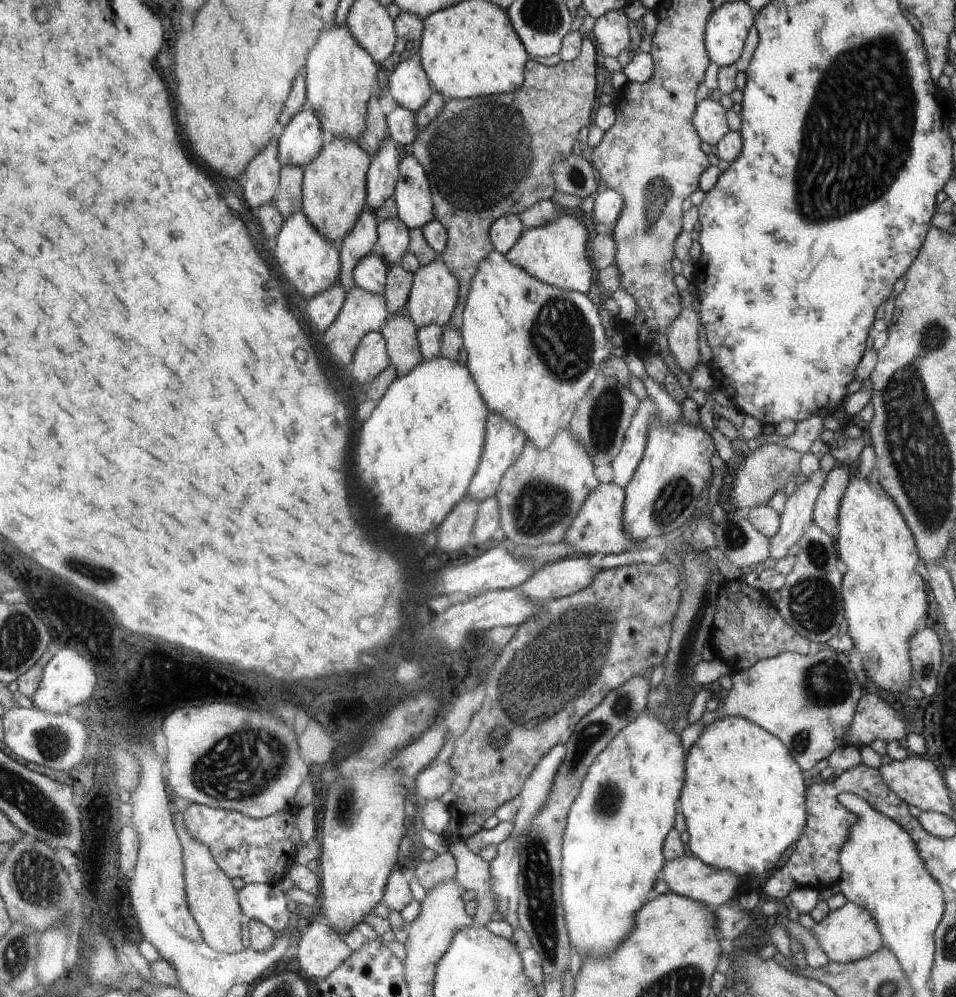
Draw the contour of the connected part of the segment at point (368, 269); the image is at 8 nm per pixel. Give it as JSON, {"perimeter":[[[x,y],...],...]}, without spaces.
{"perimeter":[[[376,251],[364,257],[355,266],[353,272],[355,286],[363,288],[366,292],[382,295],[385,291],[389,267]]]}

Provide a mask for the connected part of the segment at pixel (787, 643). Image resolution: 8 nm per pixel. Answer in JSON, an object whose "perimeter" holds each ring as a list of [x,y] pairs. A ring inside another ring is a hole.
{"perimeter":[[[744,578],[724,580],[720,584],[708,644],[710,656],[722,659],[733,673],[752,668],[759,660],[769,659],[785,652],[813,655],[828,648],[828,644],[816,643],[800,636],[782,618],[767,594],[749,586]]]}

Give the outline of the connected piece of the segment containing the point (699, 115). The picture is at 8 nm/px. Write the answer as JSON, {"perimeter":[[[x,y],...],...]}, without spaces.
{"perimeter":[[[705,99],[697,102],[693,125],[706,148],[717,145],[730,131],[726,121],[726,111],[718,101]]]}

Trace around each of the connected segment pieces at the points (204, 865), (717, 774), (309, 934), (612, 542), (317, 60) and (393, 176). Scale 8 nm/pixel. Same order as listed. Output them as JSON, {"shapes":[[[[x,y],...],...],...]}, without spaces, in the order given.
{"shapes":[[[[174,810],[174,813],[171,814],[173,825],[183,848],[185,895],[189,911],[210,948],[221,953],[239,953],[245,949],[240,937],[240,924],[247,918],[238,904],[232,879],[216,864],[209,848],[186,830],[183,813],[178,810]]],[[[723,716],[716,719],[713,723],[704,726],[700,736],[696,739],[696,742],[686,751],[685,754],[685,779],[680,793],[678,807],[684,814],[685,823],[687,826],[689,839],[689,850],[692,855],[698,857],[702,862],[705,862],[708,866],[717,869],[726,869],[732,871],[742,884],[746,882],[752,882],[754,878],[760,878],[762,874],[770,876],[770,872],[776,868],[778,860],[784,856],[784,852],[798,841],[800,833],[803,831],[804,825],[807,819],[807,810],[805,805],[806,796],[806,784],[804,784],[803,770],[799,764],[790,756],[790,752],[784,746],[783,742],[780,742],[775,736],[772,736],[769,732],[756,726],[753,722],[742,717]]],[[[310,923],[298,935],[297,958],[307,980],[326,978],[353,952],[326,923]]],[[[598,483],[598,486],[590,491],[563,538],[563,541],[573,548],[572,556],[582,554],[598,557],[620,554],[640,543],[640,541],[633,541],[623,529],[624,501],[625,490],[616,483]]],[[[335,24],[325,29],[306,61],[307,102],[306,105],[315,112],[322,130],[340,139],[358,142],[365,131],[367,104],[377,92],[377,74],[380,66],[352,38],[346,26],[337,28]]],[[[388,134],[382,146],[371,158],[367,172],[365,206],[374,212],[375,216],[376,211],[384,206],[384,202],[394,196],[401,159],[402,150]]]]}

